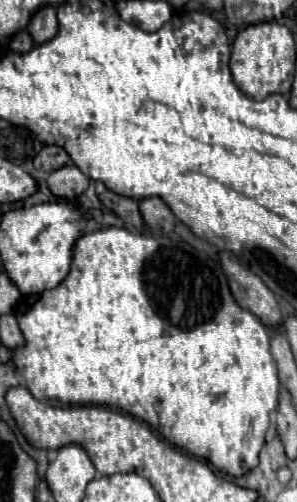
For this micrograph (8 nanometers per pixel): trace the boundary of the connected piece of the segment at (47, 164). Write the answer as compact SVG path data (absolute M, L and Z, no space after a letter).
M45 146L33 160L35 168L45 170L45 172L53 172L65 166L67 162L69 162L69 154L61 146Z

